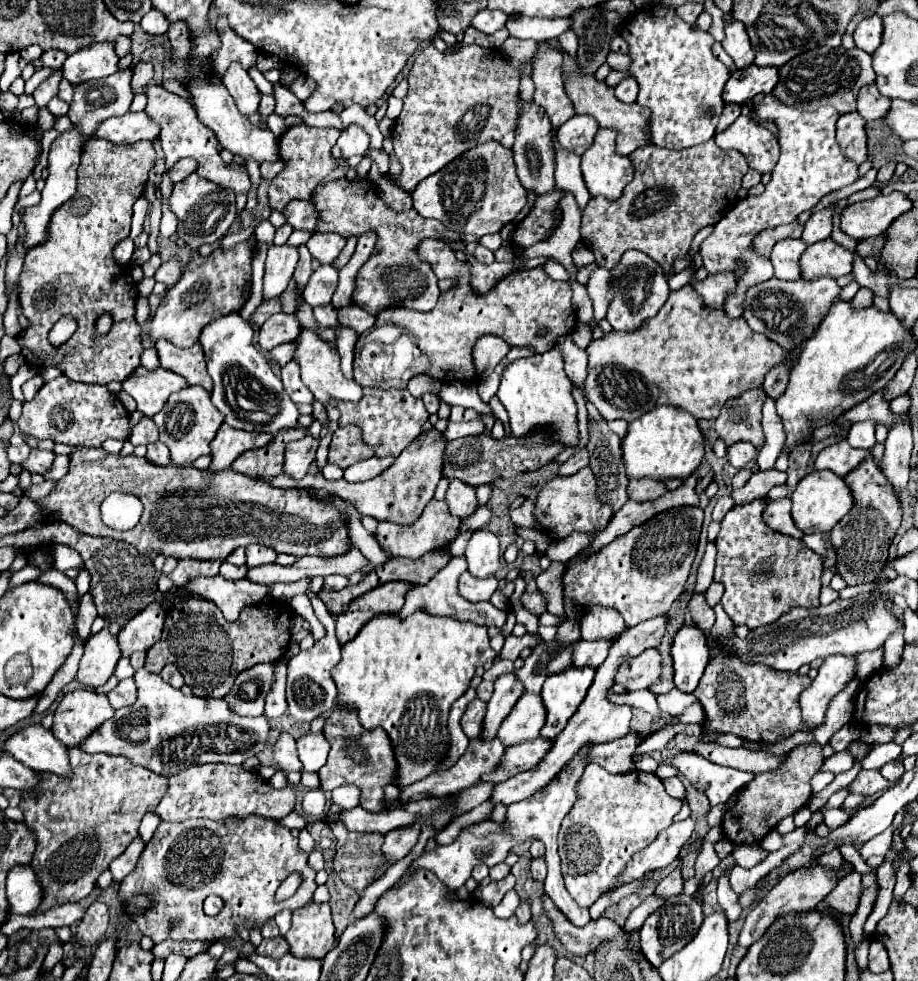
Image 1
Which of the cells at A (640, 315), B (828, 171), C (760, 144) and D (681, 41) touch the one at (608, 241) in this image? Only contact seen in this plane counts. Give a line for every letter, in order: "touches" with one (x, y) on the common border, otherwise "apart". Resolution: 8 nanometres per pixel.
A: touches (643, 253)
B: touches (726, 212)
C: touches (733, 149)
D: touches (679, 149)

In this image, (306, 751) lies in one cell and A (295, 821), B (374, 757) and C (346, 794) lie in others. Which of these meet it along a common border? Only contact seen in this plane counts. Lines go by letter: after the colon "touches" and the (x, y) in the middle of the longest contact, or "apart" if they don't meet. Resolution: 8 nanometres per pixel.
A: apart
B: touches (329, 750)
C: apart

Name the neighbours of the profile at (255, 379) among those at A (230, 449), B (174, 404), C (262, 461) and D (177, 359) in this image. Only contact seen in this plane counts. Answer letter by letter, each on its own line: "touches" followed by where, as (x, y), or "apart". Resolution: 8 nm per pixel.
A: touches (247, 430)
B: touches (216, 407)
C: touches (286, 428)
D: touches (206, 366)

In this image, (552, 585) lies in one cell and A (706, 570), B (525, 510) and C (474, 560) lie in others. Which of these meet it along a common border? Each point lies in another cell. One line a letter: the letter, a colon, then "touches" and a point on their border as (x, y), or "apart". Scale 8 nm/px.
A: apart
B: apart
C: apart

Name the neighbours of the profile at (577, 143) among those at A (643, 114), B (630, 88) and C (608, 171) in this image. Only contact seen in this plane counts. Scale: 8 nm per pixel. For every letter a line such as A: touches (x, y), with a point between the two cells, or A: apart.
A: touches (590, 116)
B: apart
C: touches (591, 142)

